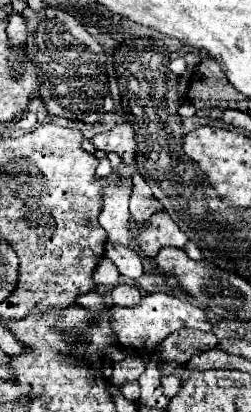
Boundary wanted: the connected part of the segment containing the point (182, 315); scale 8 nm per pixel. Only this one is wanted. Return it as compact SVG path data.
M150 293L144 295L136 305L130 307L120 307L114 305L112 313L110 313L110 321L114 327L114 335L118 335L118 343L120 345L130 345L134 349L138 349L140 353L154 353L156 347L176 329L180 327L194 327L194 329L202 329L202 331L210 331L210 321L204 313L204 309L200 309L196 303L192 301L182 301L174 295L166 295L166 293Z

